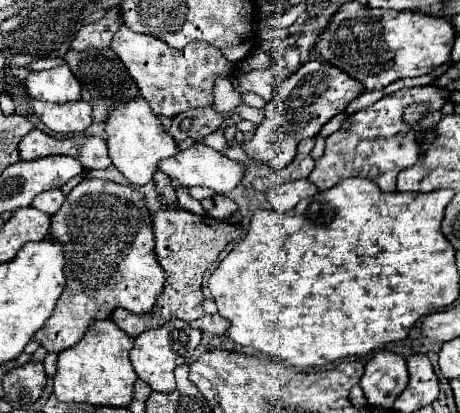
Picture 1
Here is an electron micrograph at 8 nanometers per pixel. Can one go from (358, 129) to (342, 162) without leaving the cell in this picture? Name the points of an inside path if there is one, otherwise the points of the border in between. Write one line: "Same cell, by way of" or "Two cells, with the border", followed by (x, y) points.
Same cell, by way of (351, 140)

